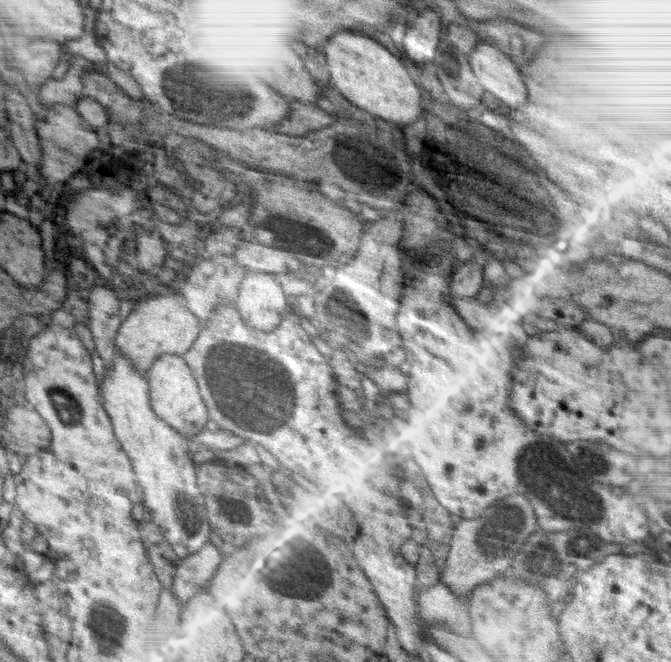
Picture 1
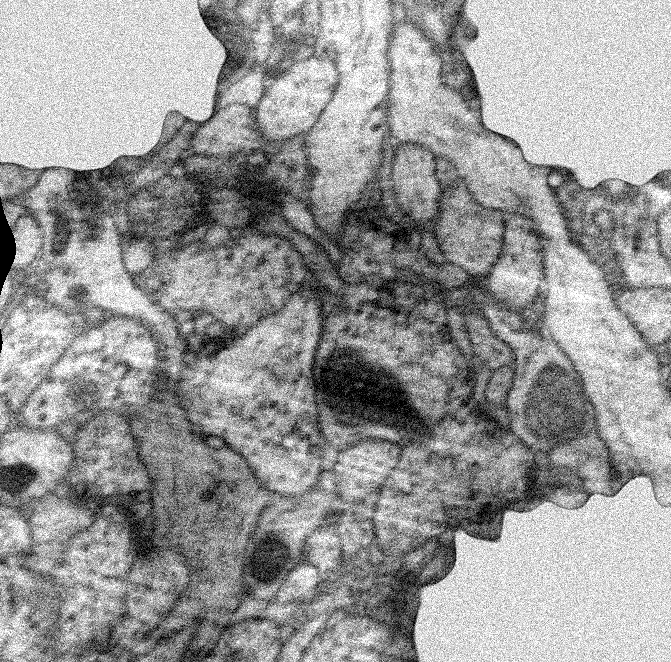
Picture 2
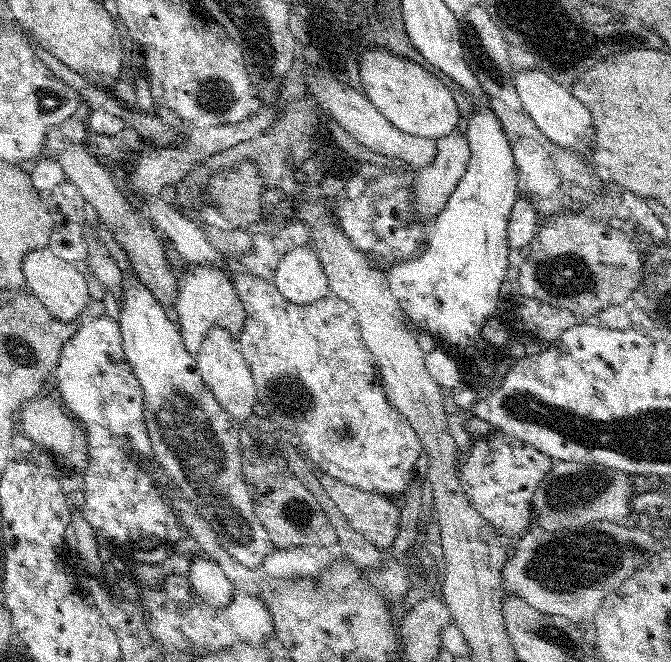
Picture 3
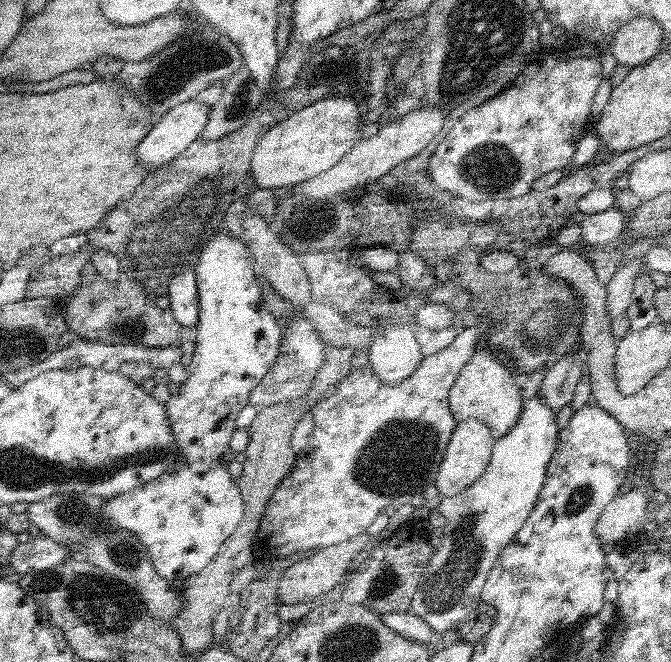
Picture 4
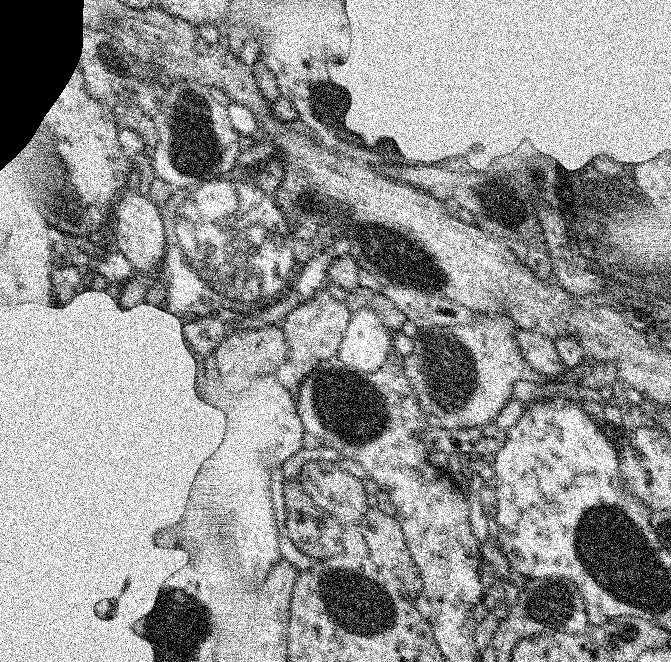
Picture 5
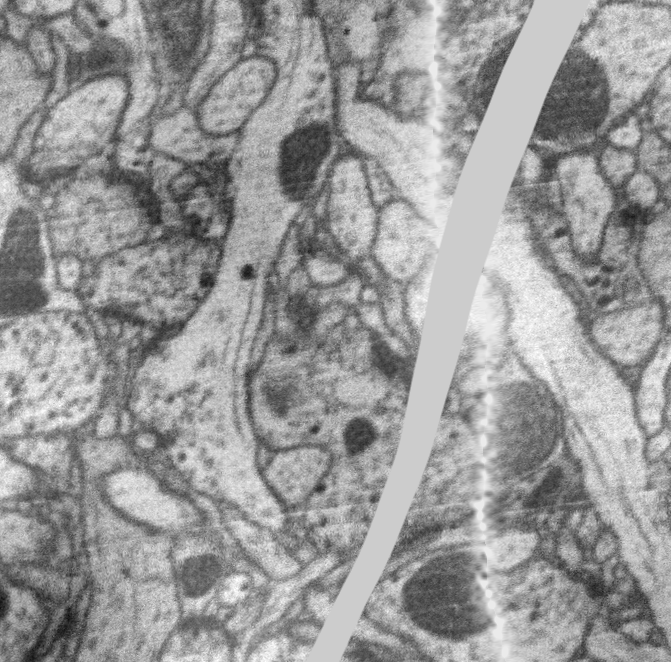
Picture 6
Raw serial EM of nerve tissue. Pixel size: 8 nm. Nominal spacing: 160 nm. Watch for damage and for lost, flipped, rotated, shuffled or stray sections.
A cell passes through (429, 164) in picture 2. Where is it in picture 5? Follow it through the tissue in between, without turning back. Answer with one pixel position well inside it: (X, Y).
(365, 347)

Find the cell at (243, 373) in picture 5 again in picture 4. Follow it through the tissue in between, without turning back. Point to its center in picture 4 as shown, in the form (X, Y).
(484, 390)

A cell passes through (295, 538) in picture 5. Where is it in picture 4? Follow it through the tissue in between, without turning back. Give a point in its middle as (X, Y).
(385, 582)

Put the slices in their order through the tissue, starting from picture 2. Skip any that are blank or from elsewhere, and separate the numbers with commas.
2, 6, 3, 4, 1, 5

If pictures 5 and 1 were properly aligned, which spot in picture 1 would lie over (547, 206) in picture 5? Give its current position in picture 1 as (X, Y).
(414, 159)

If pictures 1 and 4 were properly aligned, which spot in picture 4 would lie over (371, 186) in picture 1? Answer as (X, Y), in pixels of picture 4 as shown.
(302, 245)

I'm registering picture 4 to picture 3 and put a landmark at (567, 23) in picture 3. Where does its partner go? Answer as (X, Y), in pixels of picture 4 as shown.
(147, 63)

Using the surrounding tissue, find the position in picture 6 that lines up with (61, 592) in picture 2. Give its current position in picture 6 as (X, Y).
(7, 600)

